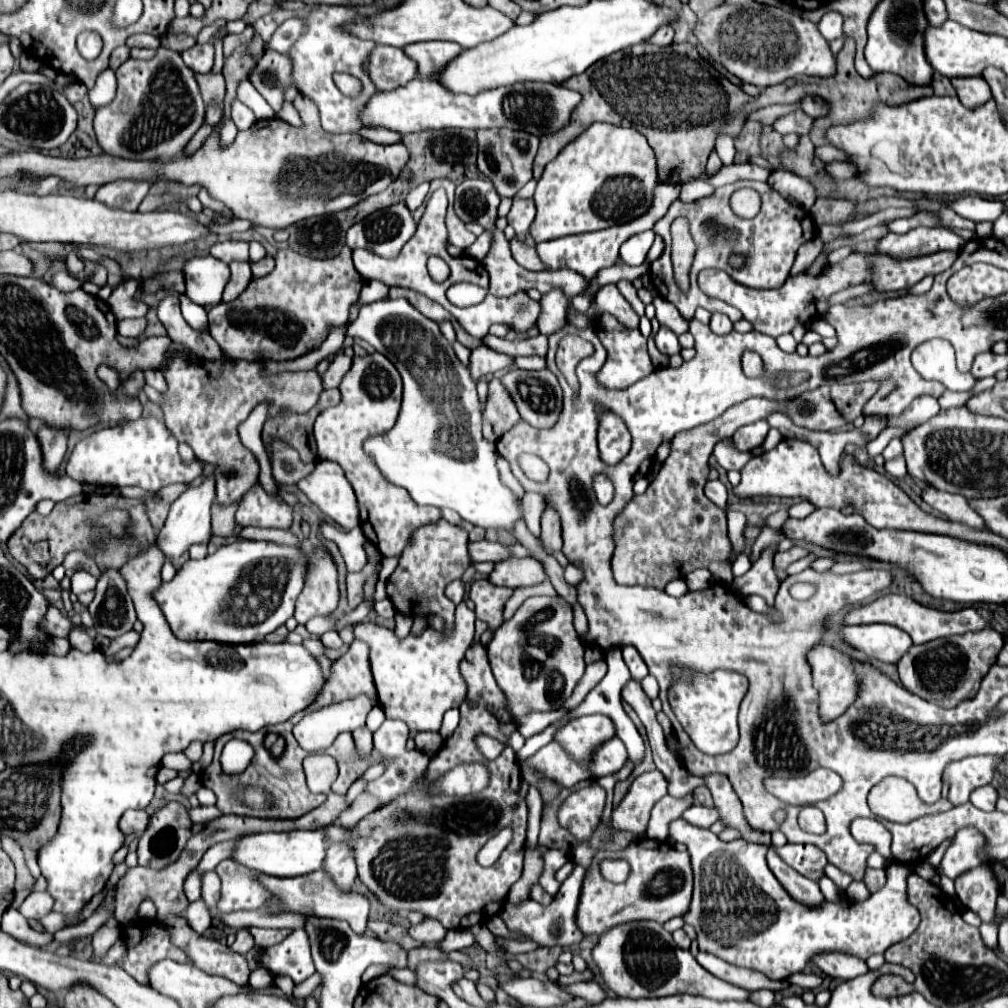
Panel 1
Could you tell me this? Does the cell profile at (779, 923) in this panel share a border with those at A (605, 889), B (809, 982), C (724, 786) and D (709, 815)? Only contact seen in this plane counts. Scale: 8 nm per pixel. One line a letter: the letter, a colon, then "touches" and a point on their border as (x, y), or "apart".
A: touches (692, 881)
B: touches (794, 974)
C: touches (754, 842)
D: touches (693, 824)

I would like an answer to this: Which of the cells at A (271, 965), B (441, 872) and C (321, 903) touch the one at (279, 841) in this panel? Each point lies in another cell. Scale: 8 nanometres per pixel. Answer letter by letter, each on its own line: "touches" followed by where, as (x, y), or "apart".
A: apart
B: touches (327, 835)
C: touches (291, 877)

